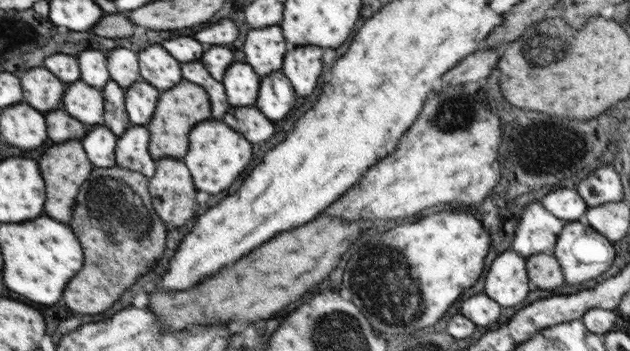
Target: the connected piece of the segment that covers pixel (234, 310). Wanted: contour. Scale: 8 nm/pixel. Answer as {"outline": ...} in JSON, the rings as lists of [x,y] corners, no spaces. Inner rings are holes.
{"outline":[[[321,216],[305,226],[275,235],[271,242],[255,248],[239,262],[219,270],[211,276],[211,298],[209,278],[189,290],[177,292],[153,292],[149,294],[149,308],[163,324],[165,332],[183,330],[193,324],[217,324],[217,322],[255,322],[277,314],[283,306],[295,302],[309,288],[319,284],[339,262],[341,254],[347,252],[351,242],[361,234],[361,222],[341,222],[337,218]]]}

